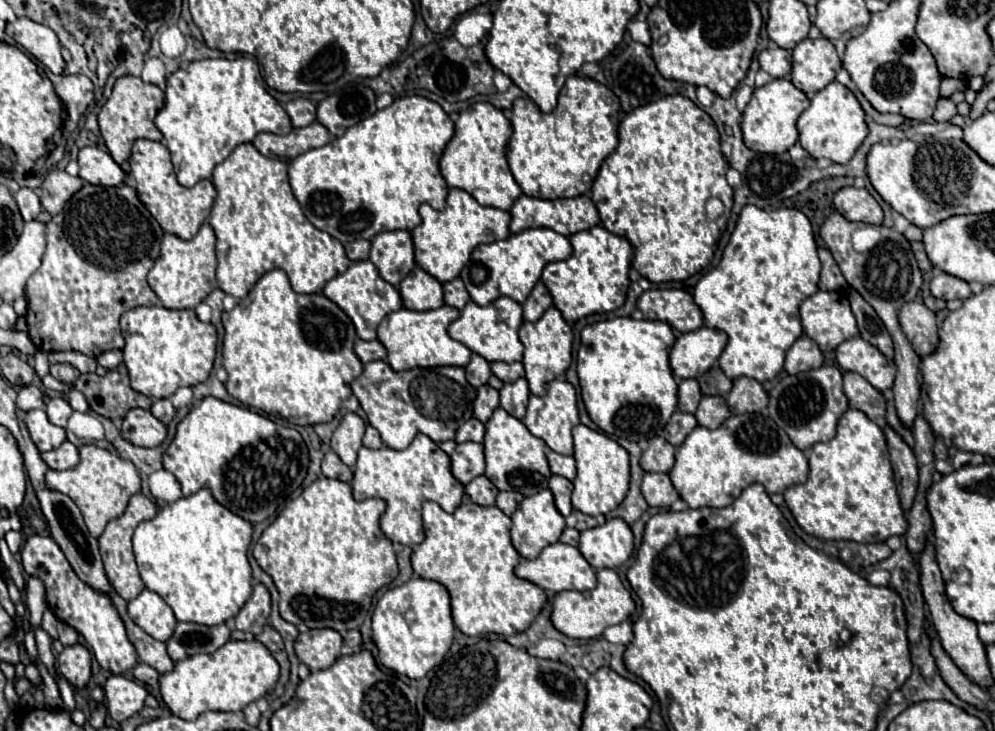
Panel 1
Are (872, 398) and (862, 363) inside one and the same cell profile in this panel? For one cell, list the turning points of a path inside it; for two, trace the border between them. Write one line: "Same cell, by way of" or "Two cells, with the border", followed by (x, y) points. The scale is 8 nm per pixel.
Two cells, with the border (843, 371), (853, 371), (859, 373), (860, 375), (863, 375), (876, 389), (879, 389), (881, 392), (883, 392)

